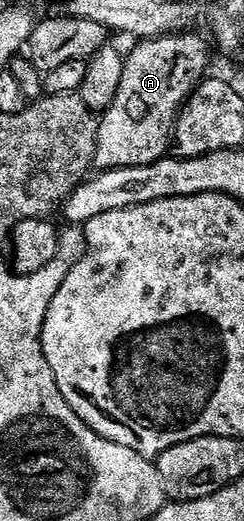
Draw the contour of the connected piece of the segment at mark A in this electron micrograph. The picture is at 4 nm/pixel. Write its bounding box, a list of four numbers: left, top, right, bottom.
[93,29,209,172]

